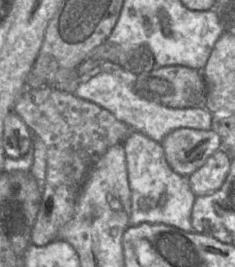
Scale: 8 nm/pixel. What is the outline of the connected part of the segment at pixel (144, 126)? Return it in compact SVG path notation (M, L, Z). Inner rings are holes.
M101 72L85 80L74 94L108 110L133 131L142 133L157 142L162 142L170 132L179 128L211 130L212 127L212 112L204 107L171 108L146 100L135 92L134 84L129 84L119 76L108 72Z

